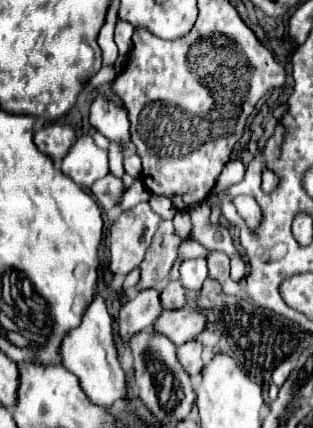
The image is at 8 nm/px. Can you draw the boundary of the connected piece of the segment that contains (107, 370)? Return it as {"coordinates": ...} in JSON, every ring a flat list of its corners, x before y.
{"coordinates":[[96,295,86,311,86,317,82,319,82,325,72,329,62,341,62,365,80,379,80,387,88,399,100,407,112,407,116,399,124,399,128,393,126,375,118,361,118,351,112,335,112,319,106,311,104,299]]}

